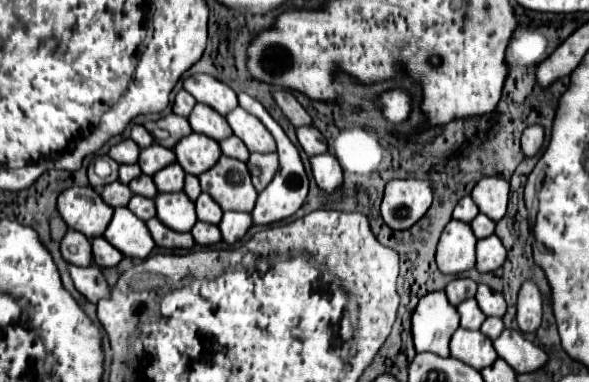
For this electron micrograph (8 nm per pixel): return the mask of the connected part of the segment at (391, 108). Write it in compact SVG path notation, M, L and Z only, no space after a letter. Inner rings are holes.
M389 91L385 95L379 97L379 105L381 105L381 113L383 117L391 123L391 125L399 125L403 123L409 113L411 113L411 99L405 91Z

